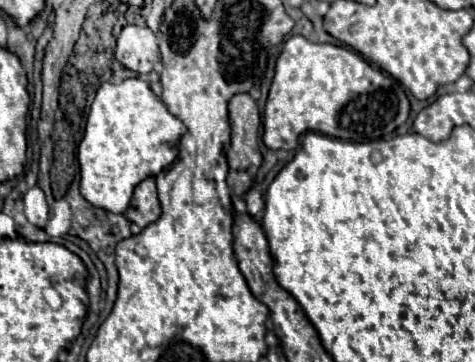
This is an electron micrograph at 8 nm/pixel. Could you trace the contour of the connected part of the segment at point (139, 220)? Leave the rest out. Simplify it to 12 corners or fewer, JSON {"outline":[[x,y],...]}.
{"outline":[[155,178],[135,186],[127,220],[145,228],[161,214]]}

